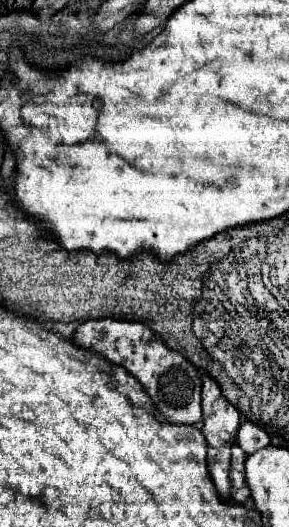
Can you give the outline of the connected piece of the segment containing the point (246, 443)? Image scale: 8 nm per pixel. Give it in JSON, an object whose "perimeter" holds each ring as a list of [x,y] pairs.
{"perimeter":[[[246,421],[246,423],[238,429],[238,445],[240,445],[248,455],[252,455],[252,453],[256,453],[258,449],[268,447],[268,445],[270,445],[270,437],[268,437],[268,433],[266,433],[260,425]]]}

